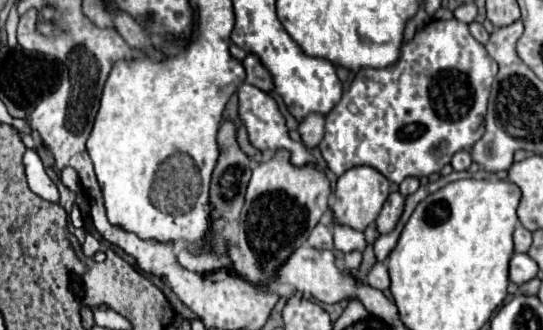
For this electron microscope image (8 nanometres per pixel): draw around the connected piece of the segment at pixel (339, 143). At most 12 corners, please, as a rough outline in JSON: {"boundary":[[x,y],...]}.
{"boundary":[[458,19],[358,71],[320,153],[438,173],[484,135],[498,63]]}

